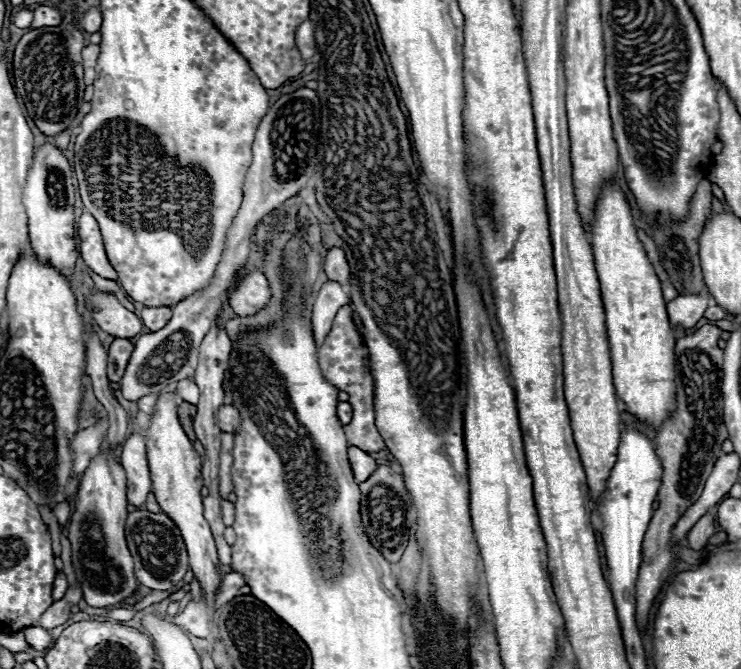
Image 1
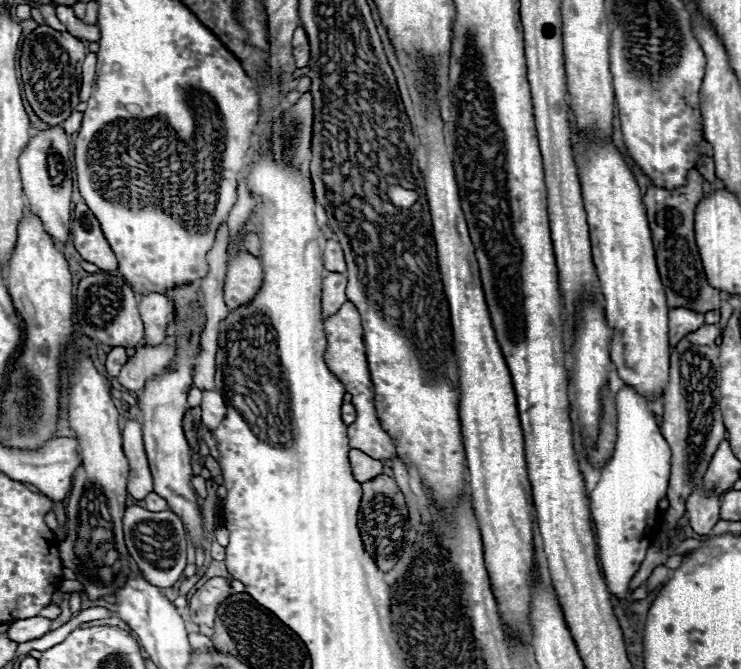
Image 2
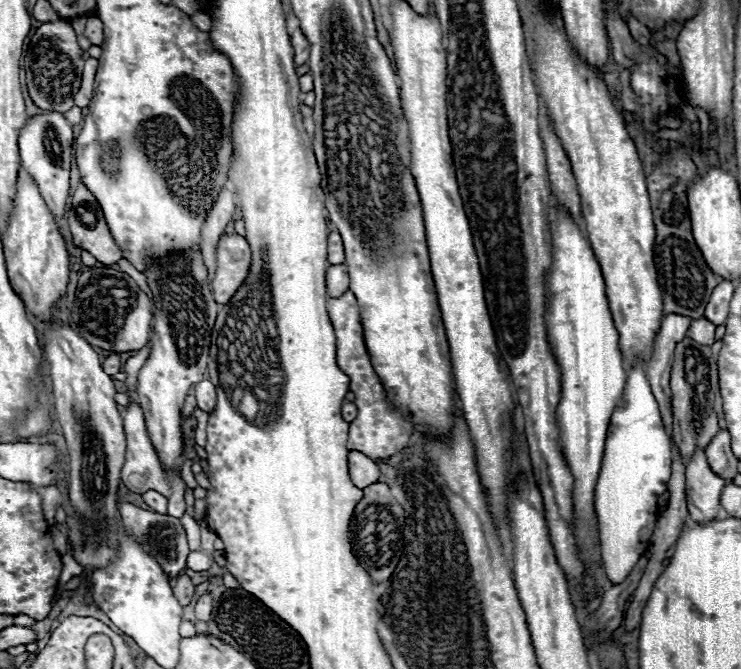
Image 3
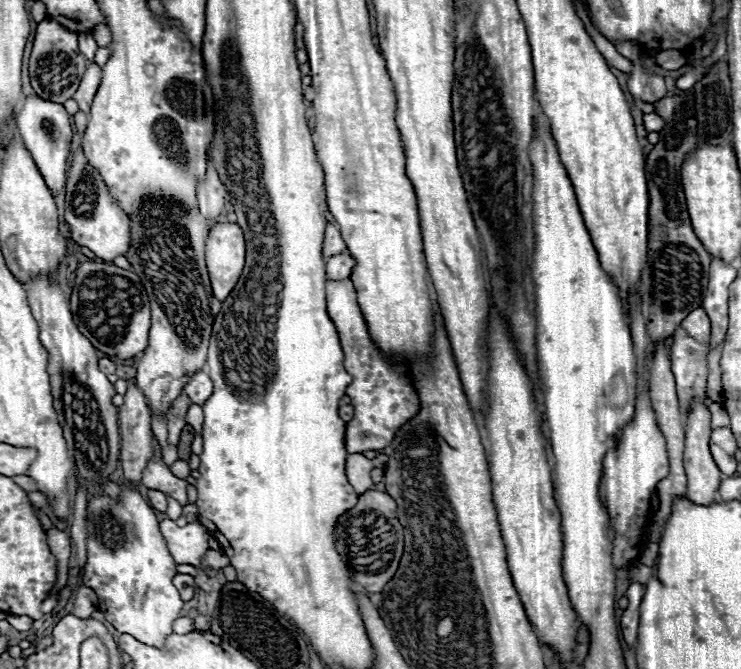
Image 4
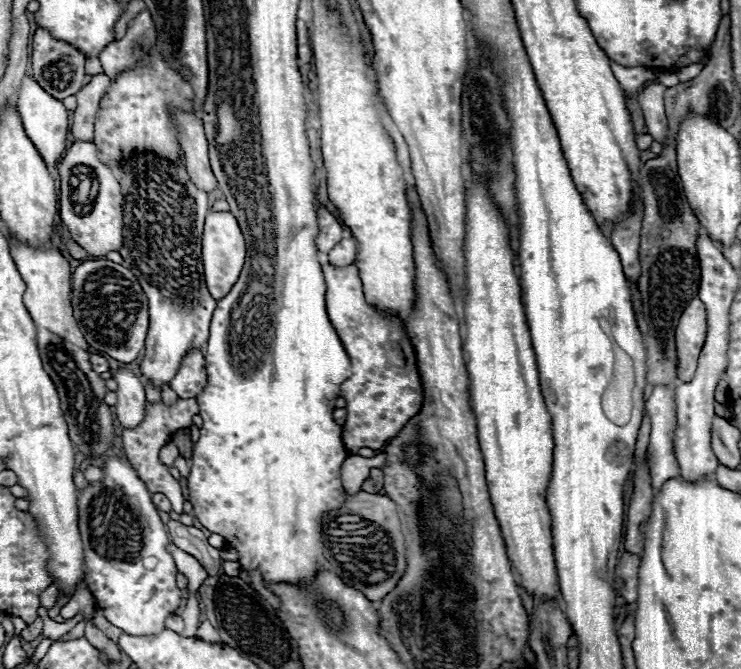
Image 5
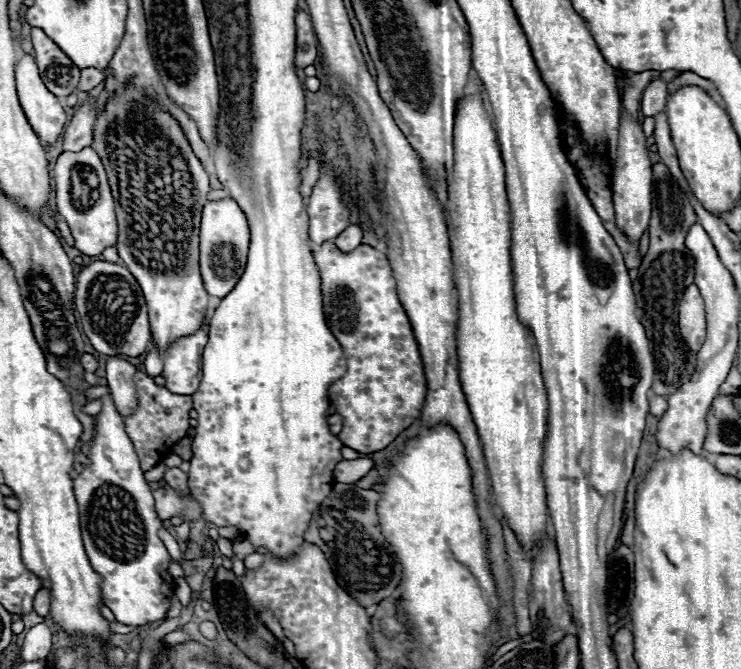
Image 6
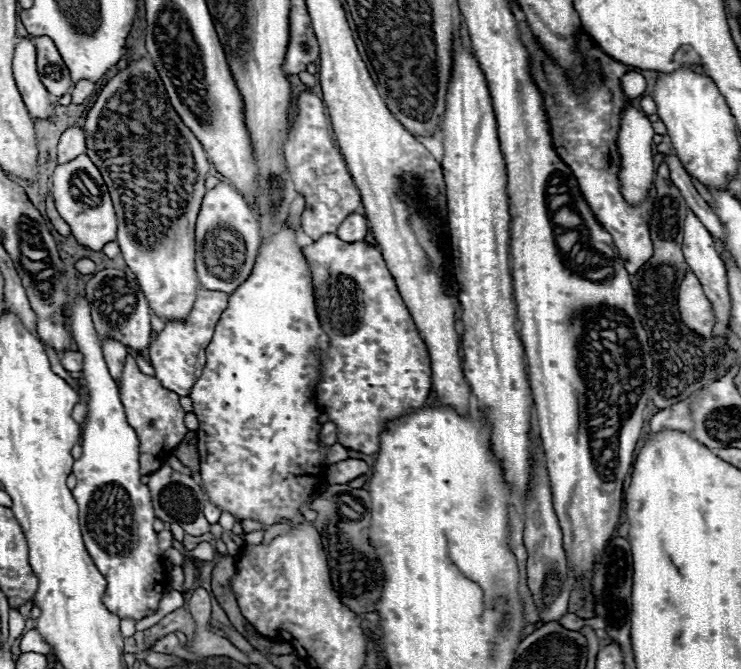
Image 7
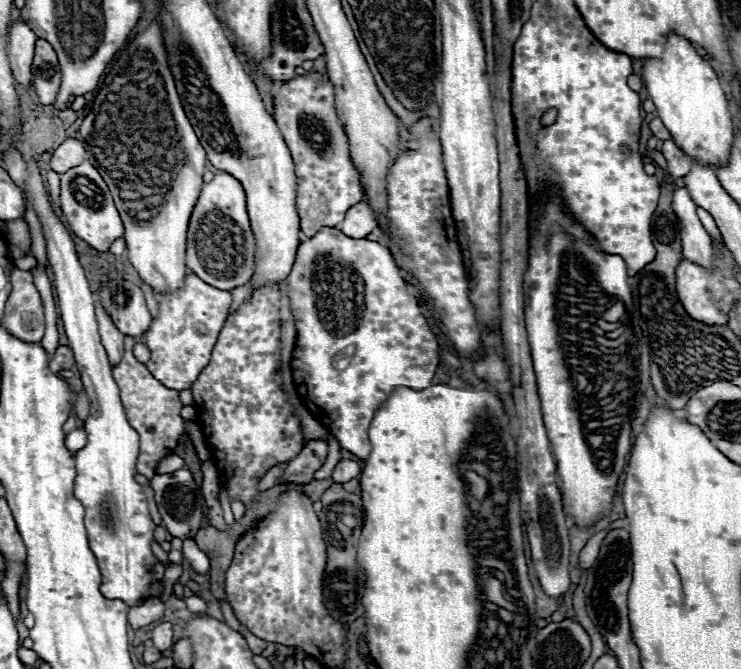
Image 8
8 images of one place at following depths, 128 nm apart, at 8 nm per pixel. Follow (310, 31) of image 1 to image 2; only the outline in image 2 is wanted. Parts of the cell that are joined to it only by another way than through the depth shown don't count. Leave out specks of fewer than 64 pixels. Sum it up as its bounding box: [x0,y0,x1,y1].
[292,26,310,68]

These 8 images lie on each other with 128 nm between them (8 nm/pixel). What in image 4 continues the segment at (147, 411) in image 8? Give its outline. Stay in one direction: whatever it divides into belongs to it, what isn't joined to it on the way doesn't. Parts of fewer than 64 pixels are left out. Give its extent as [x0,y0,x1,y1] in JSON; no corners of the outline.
[142,404,204,506]

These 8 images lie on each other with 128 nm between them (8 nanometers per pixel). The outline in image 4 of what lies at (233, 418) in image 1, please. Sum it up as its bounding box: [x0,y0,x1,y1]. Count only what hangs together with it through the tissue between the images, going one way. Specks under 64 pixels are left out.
[182,370,212,404]

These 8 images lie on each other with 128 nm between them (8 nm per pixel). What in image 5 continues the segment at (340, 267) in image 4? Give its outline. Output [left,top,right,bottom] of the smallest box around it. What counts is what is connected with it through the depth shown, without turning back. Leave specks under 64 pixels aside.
[328,238,358,266]

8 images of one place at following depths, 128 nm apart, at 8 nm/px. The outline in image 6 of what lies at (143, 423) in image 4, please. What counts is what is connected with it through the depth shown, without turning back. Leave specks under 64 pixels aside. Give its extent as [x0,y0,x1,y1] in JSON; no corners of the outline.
[106,356,136,416]

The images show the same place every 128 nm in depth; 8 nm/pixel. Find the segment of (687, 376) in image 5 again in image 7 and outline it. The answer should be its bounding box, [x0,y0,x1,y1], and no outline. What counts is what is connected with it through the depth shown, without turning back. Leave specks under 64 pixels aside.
[678,272,716,336]

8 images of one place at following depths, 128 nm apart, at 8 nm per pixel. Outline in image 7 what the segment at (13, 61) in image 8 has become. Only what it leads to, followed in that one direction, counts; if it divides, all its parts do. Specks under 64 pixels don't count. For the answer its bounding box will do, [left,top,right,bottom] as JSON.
[14,38,54,118]

